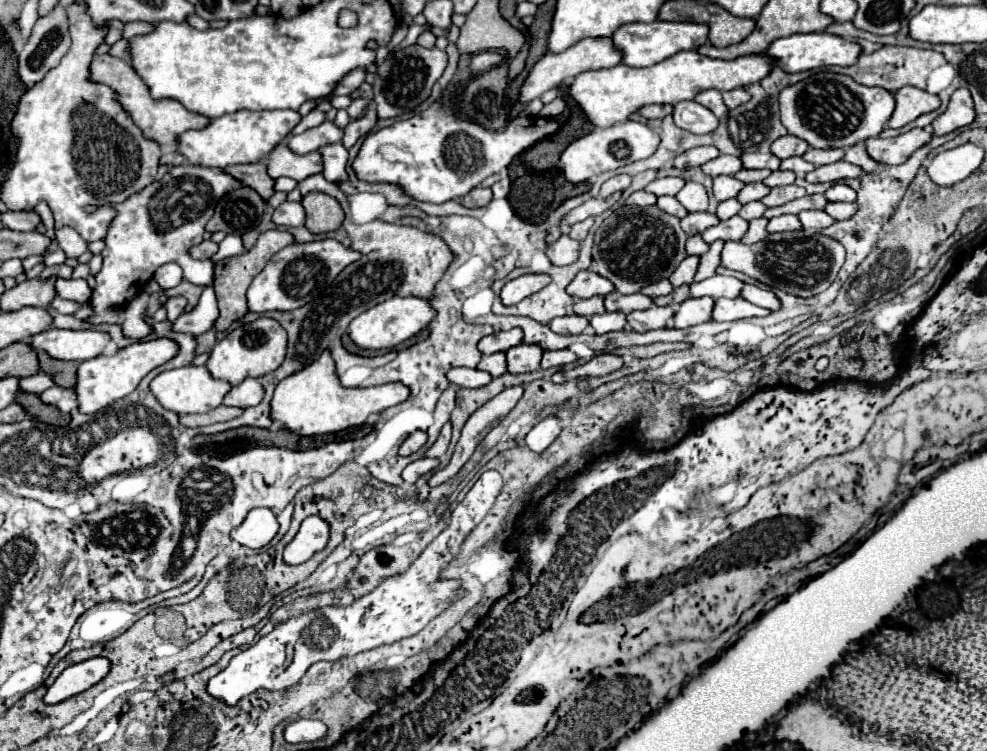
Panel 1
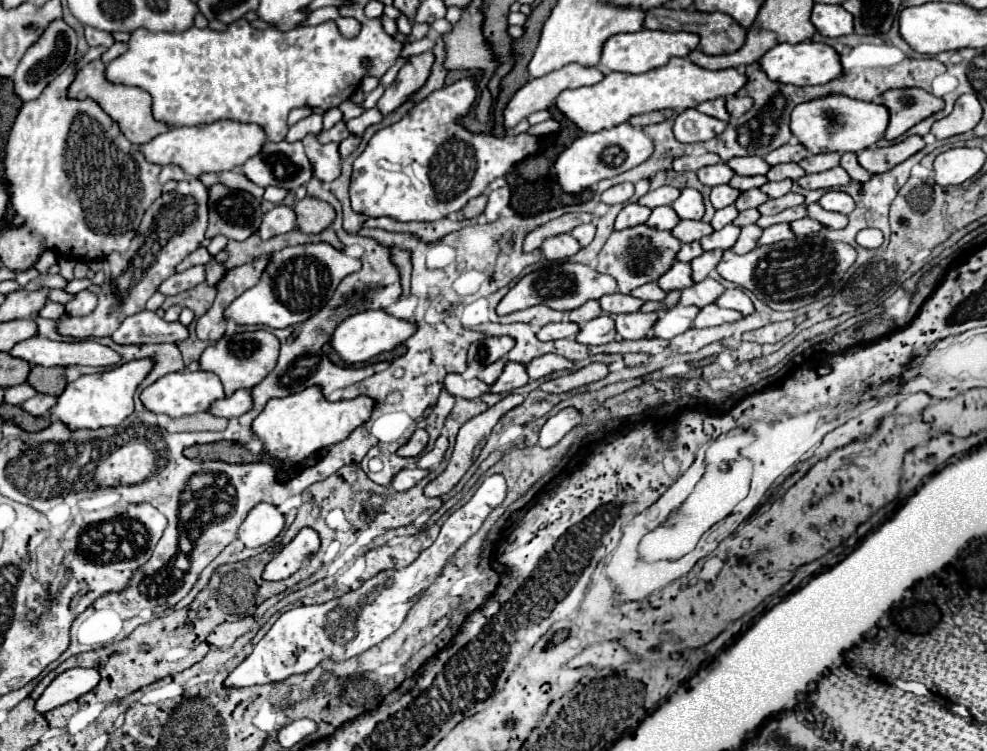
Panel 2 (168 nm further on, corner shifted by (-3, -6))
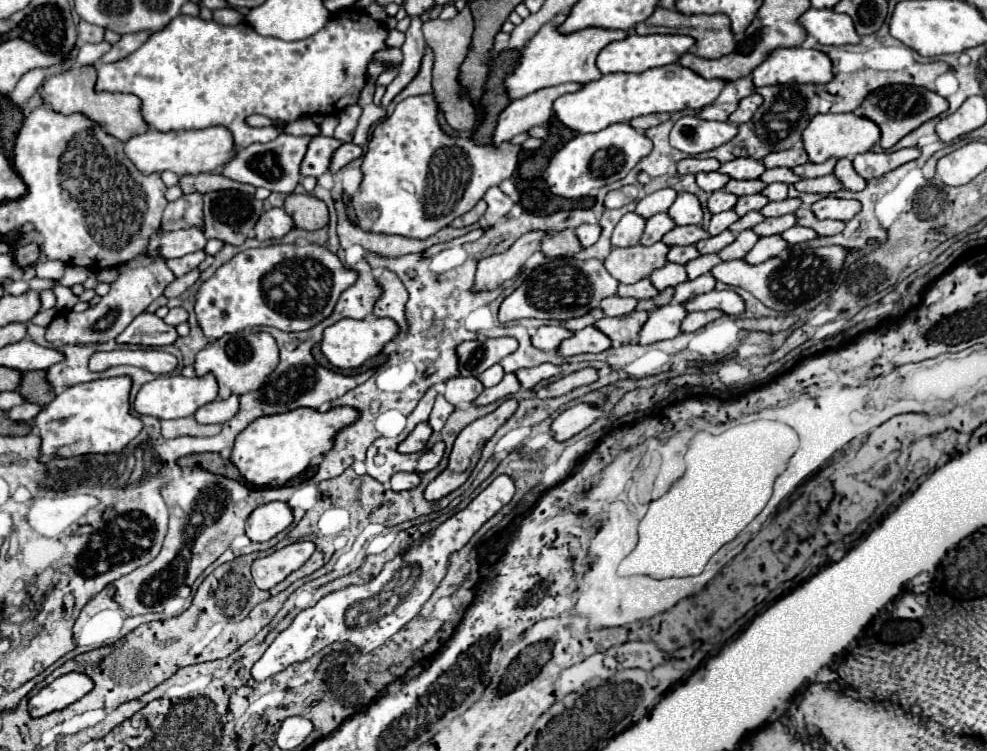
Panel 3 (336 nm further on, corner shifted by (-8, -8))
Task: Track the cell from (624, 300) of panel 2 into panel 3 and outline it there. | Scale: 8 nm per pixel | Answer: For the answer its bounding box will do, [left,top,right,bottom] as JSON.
[600,295,638,317]

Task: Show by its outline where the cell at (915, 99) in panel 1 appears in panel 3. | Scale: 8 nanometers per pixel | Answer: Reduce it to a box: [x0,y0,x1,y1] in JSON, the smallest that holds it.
[862,85,948,149]

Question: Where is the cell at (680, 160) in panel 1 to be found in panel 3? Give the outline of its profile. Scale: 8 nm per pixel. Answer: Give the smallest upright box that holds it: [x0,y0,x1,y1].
[678,157,720,173]

